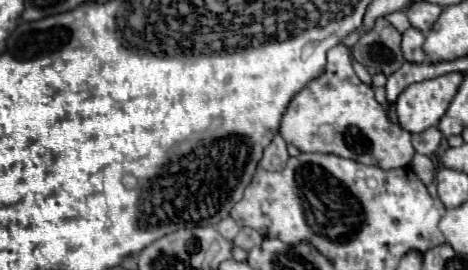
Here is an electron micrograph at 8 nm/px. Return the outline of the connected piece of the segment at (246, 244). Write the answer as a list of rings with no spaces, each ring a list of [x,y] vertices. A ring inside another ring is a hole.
[[[242,227],[240,233],[236,235],[234,243],[236,243],[238,247],[242,247],[244,251],[250,251],[252,247],[256,247],[256,245],[262,243],[262,237],[260,237],[258,231],[254,231],[254,229],[250,229],[250,227]]]

